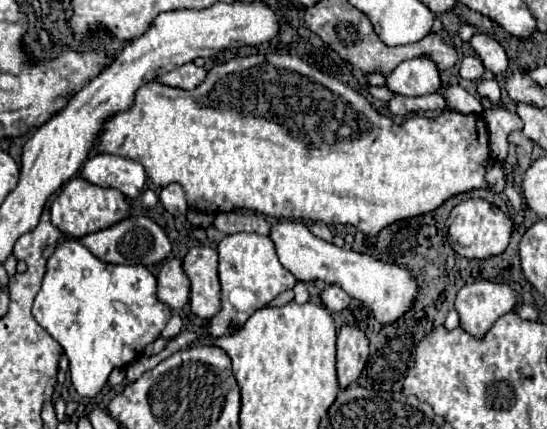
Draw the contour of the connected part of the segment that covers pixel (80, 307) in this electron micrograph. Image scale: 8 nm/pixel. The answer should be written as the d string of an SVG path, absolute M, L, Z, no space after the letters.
M64 235L64 241L56 245L46 263L46 275L42 287L34 299L32 315L42 329L46 329L64 349L70 363L70 379L78 395L94 399L106 385L112 369L124 369L136 361L144 347L152 343L168 319L170 309L156 299L156 277L144 265L112 265L94 257L76 237Z

